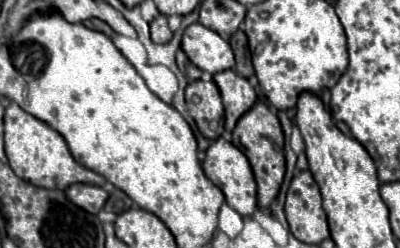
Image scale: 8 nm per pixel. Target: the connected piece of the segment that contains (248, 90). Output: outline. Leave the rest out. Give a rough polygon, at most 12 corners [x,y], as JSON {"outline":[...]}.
{"outline":[[234,70],[214,74],[226,110],[226,132],[256,104],[250,82]]}

